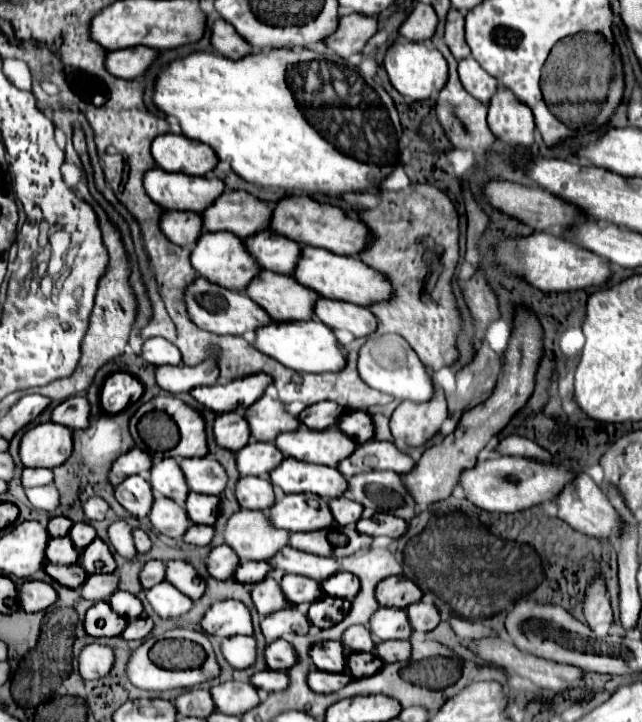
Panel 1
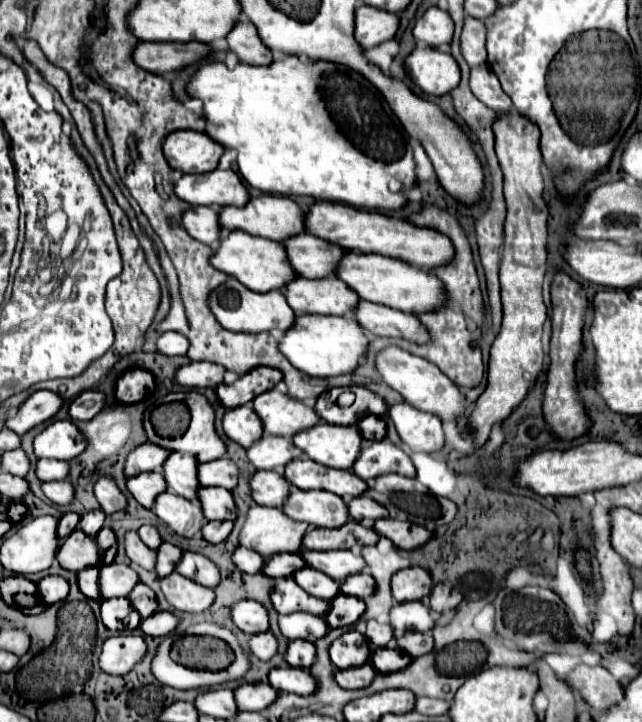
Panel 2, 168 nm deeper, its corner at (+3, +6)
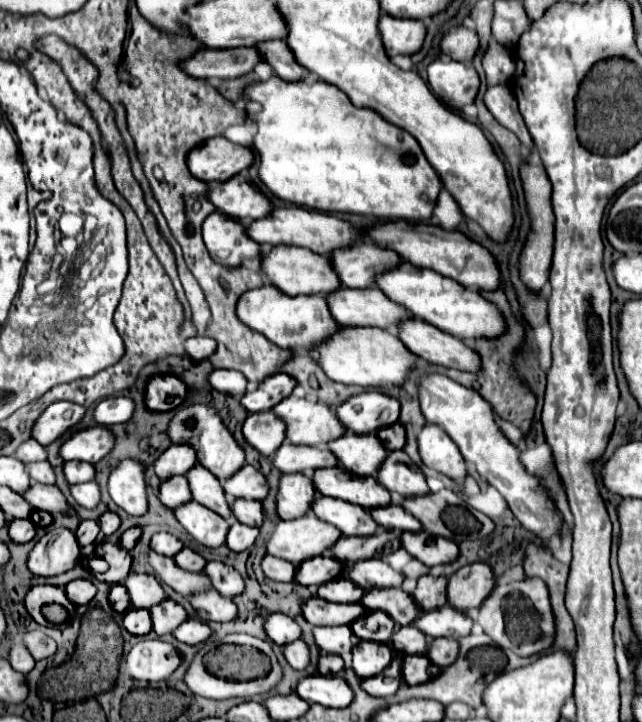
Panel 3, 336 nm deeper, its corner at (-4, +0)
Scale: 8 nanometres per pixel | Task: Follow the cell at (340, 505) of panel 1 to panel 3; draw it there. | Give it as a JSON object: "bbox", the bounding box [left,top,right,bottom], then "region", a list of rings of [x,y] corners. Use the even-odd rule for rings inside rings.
{"bbox":[370,505,420,531],"region":[[[396,505],[370,509],[370,515],[384,529],[400,529],[400,531],[418,531],[420,529],[420,523],[416,523],[416,519],[412,519],[412,515],[408,515],[402,507],[396,507]]]}

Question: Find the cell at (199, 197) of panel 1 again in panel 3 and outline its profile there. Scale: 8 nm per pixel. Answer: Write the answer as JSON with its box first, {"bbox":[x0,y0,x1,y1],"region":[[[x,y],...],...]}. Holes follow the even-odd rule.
{"bbox":[206,173,272,223],"region":[[[238,173],[228,181],[212,181],[208,185],[206,199],[218,211],[240,223],[262,219],[268,211],[272,211],[272,203],[244,173]]]}

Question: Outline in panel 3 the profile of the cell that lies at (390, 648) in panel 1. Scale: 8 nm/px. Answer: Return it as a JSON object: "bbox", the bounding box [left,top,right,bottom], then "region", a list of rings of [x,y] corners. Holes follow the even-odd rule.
{"bbox":[428,639,458,667],"region":[[[432,639],[428,645],[428,659],[438,665],[438,667],[446,667],[448,663],[456,661],[456,651],[458,651],[458,643],[454,639]]]}

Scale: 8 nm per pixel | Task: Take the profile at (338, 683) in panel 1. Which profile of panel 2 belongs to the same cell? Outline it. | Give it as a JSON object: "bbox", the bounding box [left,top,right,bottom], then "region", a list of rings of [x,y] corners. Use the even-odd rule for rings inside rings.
{"bbox":[335,663,377,689],"region":[[[365,663],[361,667],[351,667],[351,669],[337,671],[335,679],[343,689],[363,689],[363,687],[371,685],[375,675],[377,675],[377,671],[373,669],[373,665]]]}

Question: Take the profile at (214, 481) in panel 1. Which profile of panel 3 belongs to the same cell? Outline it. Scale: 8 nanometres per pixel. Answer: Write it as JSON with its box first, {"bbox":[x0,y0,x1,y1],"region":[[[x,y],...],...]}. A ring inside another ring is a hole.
{"bbox":[224,465,268,499],"region":[[[244,465],[240,471],[236,471],[232,477],[228,477],[224,483],[224,493],[228,495],[228,499],[264,499],[264,495],[268,495],[268,483],[264,479],[264,475],[260,475],[260,471],[256,471],[252,465]]]}

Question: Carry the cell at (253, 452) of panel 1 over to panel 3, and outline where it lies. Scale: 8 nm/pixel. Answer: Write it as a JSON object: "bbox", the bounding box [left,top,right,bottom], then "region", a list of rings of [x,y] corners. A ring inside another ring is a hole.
{"bbox":[272,441,336,473],"region":[[[284,441],[280,449],[272,455],[272,465],[280,473],[308,473],[320,467],[334,467],[336,457],[328,449],[292,445]]]}

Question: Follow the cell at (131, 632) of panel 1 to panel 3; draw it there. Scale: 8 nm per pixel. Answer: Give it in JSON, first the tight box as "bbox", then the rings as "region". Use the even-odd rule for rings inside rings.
{"bbox":[172,619,210,645],"region":[[[186,619],[186,623],[178,625],[172,631],[172,637],[180,643],[188,643],[188,645],[198,645],[202,641],[206,641],[210,637],[210,627],[204,621],[198,619]]]}

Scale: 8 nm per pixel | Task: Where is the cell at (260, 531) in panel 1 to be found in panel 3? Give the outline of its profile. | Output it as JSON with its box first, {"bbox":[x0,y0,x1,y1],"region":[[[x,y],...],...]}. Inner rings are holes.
{"bbox":[266,513,340,565],"region":[[[312,513],[292,521],[278,519],[266,543],[266,553],[298,565],[304,559],[326,555],[338,537],[340,531],[336,527],[316,519]]]}

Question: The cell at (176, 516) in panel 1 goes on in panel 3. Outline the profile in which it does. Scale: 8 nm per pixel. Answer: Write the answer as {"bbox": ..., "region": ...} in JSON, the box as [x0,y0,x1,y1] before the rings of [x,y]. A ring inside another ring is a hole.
{"bbox":[174,503,228,547],"region":[[[184,503],[174,509],[174,515],[178,523],[202,545],[206,547],[218,547],[224,543],[228,533],[228,523],[216,515],[214,511],[208,511],[208,507],[200,507],[200,503]]]}

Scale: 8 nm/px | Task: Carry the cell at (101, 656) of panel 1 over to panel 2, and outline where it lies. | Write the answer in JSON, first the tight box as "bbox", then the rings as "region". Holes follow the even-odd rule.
{"bbox":[99,635,147,675],"region":[[[117,635],[103,643],[99,653],[99,665],[105,673],[125,675],[129,673],[147,653],[147,641],[137,635]]]}

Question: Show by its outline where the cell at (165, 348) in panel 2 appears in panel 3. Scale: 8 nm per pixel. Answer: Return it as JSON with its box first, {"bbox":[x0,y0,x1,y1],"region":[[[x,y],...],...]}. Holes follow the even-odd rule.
{"bbox":[184,337,216,361],"region":[[[190,337],[184,343],[184,351],[190,359],[194,361],[202,361],[208,359],[212,355],[212,351],[216,349],[216,341],[210,337]]]}

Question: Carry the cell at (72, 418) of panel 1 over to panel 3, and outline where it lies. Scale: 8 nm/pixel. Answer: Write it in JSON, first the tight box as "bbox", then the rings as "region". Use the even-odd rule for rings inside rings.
{"bbox":[94,397,134,425],"region":[[[108,397],[102,399],[94,409],[94,421],[98,425],[114,425],[126,423],[132,417],[134,403],[128,397]]]}

